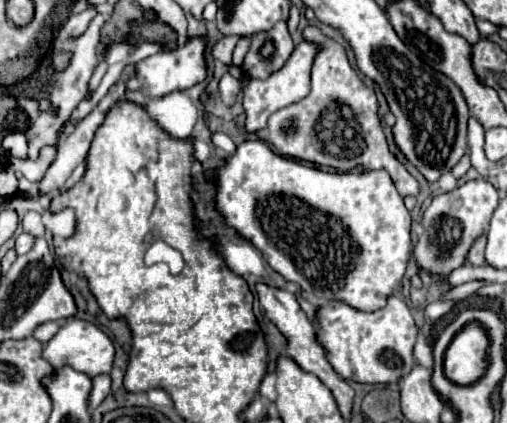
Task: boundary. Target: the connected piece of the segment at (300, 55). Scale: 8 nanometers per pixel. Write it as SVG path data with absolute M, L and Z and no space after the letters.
M300 43L292 51L286 65L282 69L278 69L278 73L272 73L268 79L250 79L248 81L248 85L244 87L244 97L242 97L248 133L258 133L260 129L266 127L266 121L274 111L278 111L286 105L292 105L310 93L310 69L312 69L312 61L314 61L316 51L318 49L314 45Z

